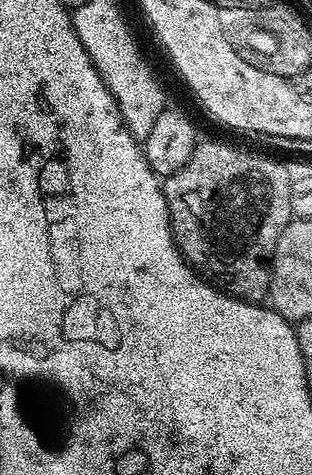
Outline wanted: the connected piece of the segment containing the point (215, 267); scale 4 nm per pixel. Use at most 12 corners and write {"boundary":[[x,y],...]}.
{"boundary":[[218,140],[162,184],[203,280],[265,301],[286,164]]}

